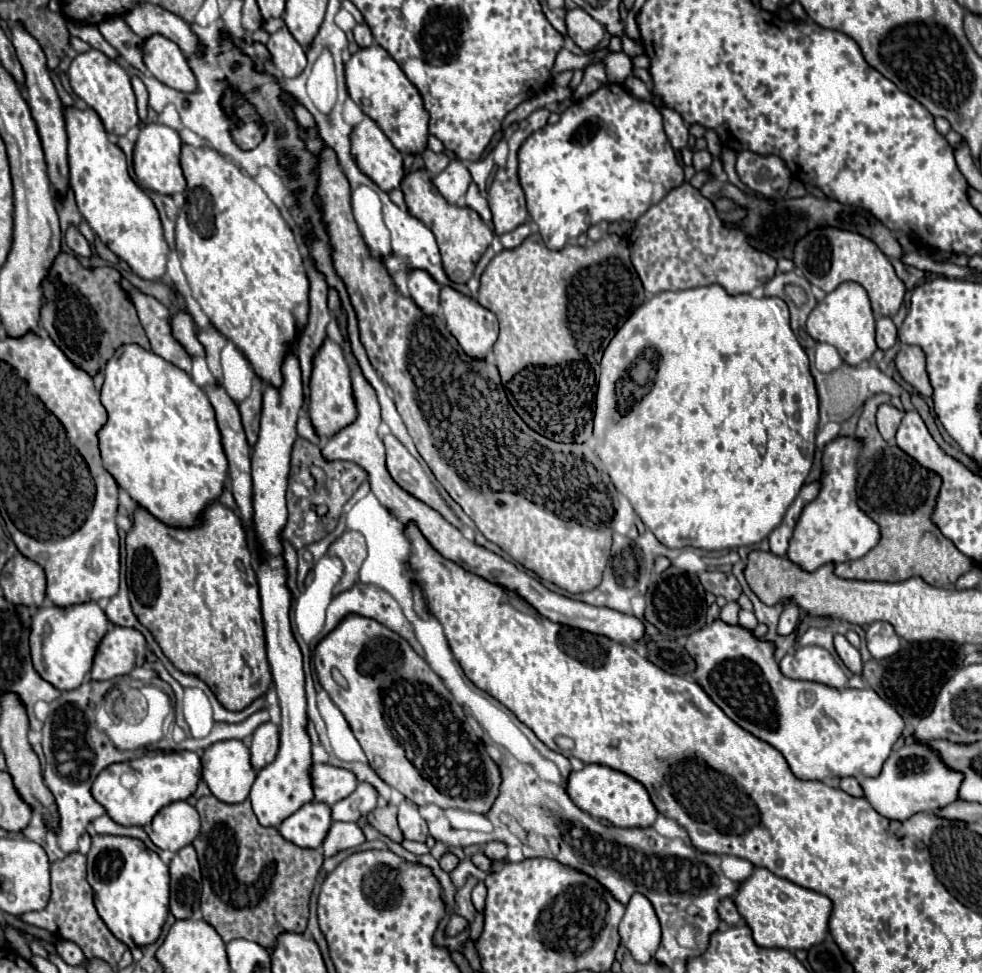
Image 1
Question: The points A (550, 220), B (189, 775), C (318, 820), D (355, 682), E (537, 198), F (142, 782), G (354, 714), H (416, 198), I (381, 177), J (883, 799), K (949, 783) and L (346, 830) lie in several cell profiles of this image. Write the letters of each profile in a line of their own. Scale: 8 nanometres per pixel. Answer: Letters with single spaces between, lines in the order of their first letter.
A E
B F
C
D G
H
I
J K
L

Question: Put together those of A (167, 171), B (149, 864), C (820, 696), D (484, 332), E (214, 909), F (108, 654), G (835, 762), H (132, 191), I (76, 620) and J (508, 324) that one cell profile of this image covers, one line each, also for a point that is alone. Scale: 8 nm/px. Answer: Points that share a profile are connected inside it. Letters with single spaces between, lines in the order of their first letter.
A
B
C G
D
E
F
H
I
J

